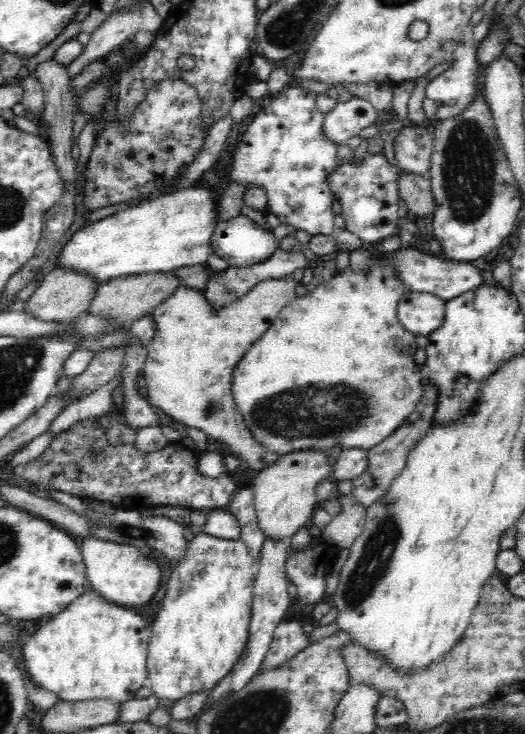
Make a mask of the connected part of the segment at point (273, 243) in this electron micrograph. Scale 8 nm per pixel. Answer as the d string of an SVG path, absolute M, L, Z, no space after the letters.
M238 215L230 220L220 221L210 238L211 252L224 258L230 267L247 267L268 260L279 247L273 233L264 229L245 215Z

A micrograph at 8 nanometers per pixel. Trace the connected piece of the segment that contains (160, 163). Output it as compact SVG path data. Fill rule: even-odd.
M174 77L156 81L145 92L146 98L134 109L129 119L118 121L118 117L116 117L115 120L106 122L99 128L83 170L85 177L83 205L89 212L106 208L106 206L114 206L114 204L122 204L122 202L126 202L131 207L136 205L140 198L144 198L150 193L160 192L179 178L178 170L184 166L190 166L204 146L209 128L204 127L203 101L198 97L194 86L180 77Z

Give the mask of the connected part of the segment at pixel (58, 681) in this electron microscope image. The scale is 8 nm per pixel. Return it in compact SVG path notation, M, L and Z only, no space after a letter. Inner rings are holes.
M86 590L24 642L25 675L30 683L54 692L60 700L108 699L120 704L135 698L147 680L148 624L132 608Z

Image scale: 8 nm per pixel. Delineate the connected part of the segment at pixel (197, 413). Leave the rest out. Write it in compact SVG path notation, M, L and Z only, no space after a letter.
M293 275L281 279L263 280L242 298L224 306L218 312L215 312L211 302L207 302L203 289L192 289L181 284L170 298L156 306L151 313L155 321L155 336L147 347L148 356L143 369L148 386L146 401L174 420L183 422L190 428L198 428L214 440L227 444L238 461L246 462L252 470L264 470L272 466L280 455L261 446L251 435L232 395L233 373L242 355L246 354L266 330L272 327L274 320L287 304L297 298L294 291L296 283Z

